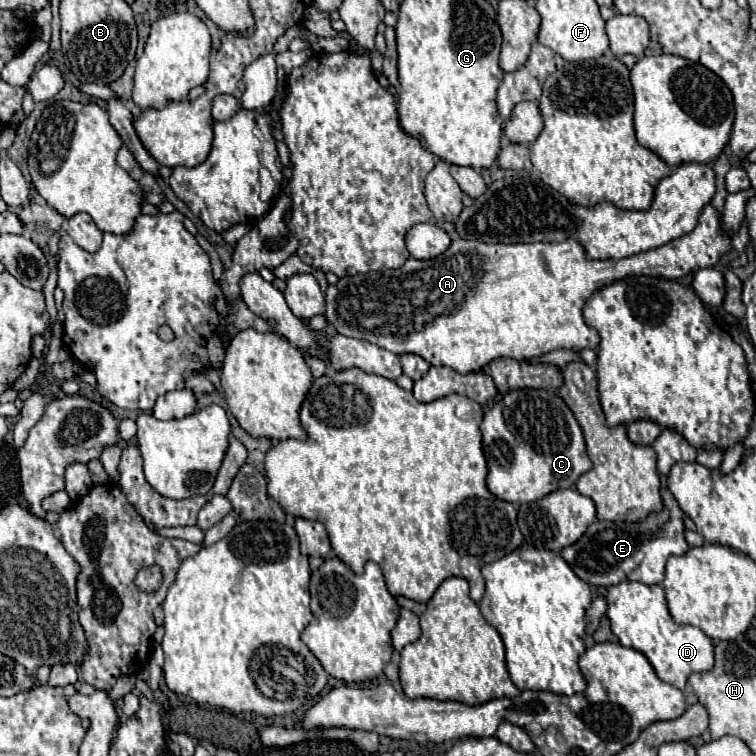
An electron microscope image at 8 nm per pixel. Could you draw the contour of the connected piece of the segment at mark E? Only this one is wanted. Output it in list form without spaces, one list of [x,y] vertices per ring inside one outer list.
[[[662,487],[660,495],[664,499],[662,513],[650,513],[640,523],[614,523],[614,521],[594,521],[586,535],[578,539],[574,545],[562,549],[562,559],[570,565],[570,569],[588,585],[596,587],[612,587],[620,581],[638,581],[644,585],[662,583],[664,565],[670,555],[682,555],[688,551],[684,541],[684,513],[680,511],[672,493]]]

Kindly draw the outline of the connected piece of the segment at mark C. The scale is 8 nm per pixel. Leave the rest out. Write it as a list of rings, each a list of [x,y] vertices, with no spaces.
[[[518,389],[506,393],[500,403],[486,411],[480,425],[484,455],[488,461],[488,489],[502,501],[520,505],[540,501],[556,489],[574,487],[592,469],[586,455],[584,433],[556,391]]]

